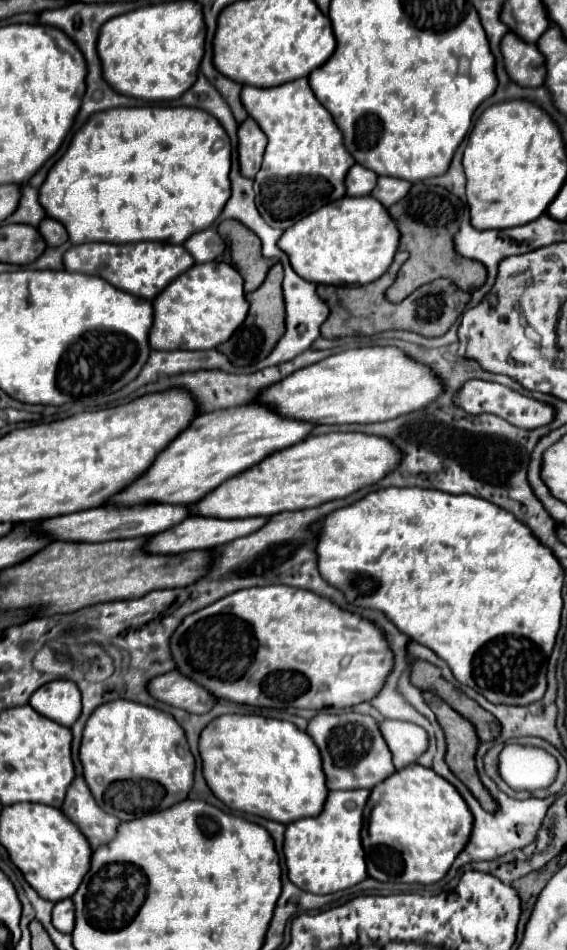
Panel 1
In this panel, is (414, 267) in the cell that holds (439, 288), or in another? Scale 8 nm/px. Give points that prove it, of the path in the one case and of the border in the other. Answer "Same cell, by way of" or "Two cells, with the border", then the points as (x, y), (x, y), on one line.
Two cells, with the border (396, 304), (407, 299), (418, 287), (439, 278), (450, 278), (460, 289), (471, 292)

